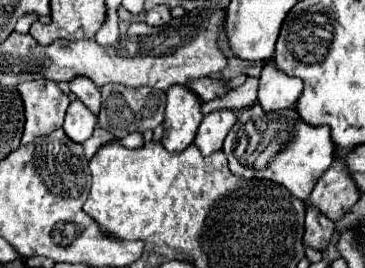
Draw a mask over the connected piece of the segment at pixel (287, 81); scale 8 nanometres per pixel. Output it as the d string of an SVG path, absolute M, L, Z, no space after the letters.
M270 61L262 69L260 87L258 87L258 103L266 113L294 107L300 93L302 93L302 79L284 75L282 71L276 69L274 61Z

